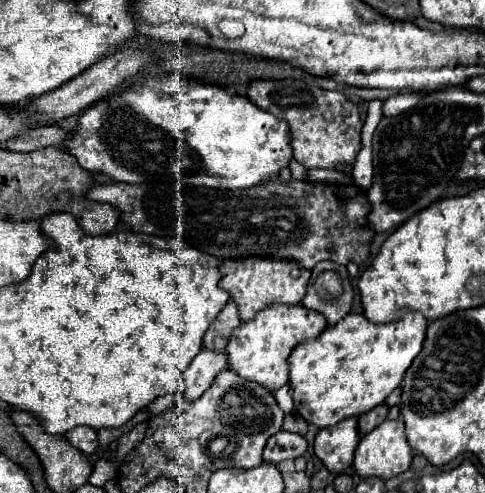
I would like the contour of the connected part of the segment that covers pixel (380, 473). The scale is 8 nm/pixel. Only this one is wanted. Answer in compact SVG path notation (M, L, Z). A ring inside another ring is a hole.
M386 419L372 433L360 439L354 453L354 469L360 477L382 477L404 473L412 463L412 447L404 433L402 419Z

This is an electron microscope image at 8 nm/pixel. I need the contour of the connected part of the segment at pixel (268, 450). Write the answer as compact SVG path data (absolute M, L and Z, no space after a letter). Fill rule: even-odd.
M278 431L274 437L268 439L264 447L264 461L278 465L284 459L296 459L306 453L306 439L298 433L290 431Z

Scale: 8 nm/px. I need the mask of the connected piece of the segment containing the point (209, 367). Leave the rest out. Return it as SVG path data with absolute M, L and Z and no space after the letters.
M202 349L188 365L188 369L184 371L184 383L186 383L186 391L184 397L186 399L198 399L216 379L216 375L226 367L226 353L216 353L212 349Z

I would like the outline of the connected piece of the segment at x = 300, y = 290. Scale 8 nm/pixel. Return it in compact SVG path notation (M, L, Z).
M274 257L226 259L220 265L220 273L222 273L220 287L228 291L230 299L236 301L242 321L250 321L256 315L256 311L264 309L266 305L272 305L272 303L294 305L302 301L306 293L306 283L310 279L310 271L300 269L300 273L294 273L294 269L296 269L294 261L284 261L284 259L274 259Z

